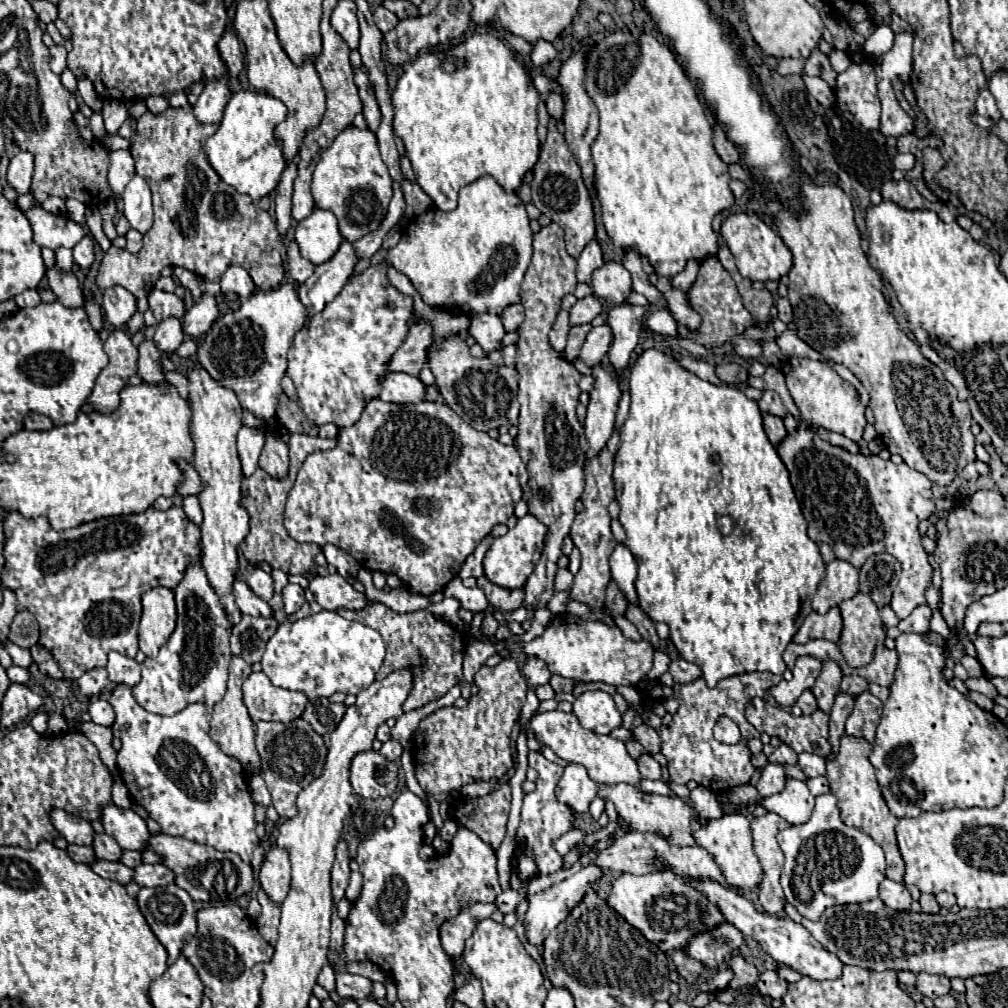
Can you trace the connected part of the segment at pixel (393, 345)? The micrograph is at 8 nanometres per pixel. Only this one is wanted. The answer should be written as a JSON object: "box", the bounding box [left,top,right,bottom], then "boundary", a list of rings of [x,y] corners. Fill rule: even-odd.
{"box":[286,263,414,425],"boundary":[[[378,263],[352,275],[338,297],[294,335],[286,375],[296,385],[300,409],[314,425],[354,425],[366,403],[380,395],[388,363],[408,335],[414,301],[390,285],[384,269]]]}

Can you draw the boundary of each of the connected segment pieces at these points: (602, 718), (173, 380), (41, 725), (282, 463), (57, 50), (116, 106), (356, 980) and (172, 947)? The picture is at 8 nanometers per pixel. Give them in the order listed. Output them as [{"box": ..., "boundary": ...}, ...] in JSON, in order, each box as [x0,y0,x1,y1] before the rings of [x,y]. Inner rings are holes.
[{"box":[572,691,622,735],"boundary":[[[586,691],[574,701],[572,707],[572,713],[578,717],[580,725],[592,733],[608,735],[622,725],[622,715],[612,695],[604,691]]]},{"box":[165,371,189,400],"boundary":[[[171,371],[165,373],[166,381],[174,385],[178,389],[180,396],[186,400],[189,400],[188,380],[186,376],[177,371]]]},{"box":[30,713,48,735],"boundary":[[[36,713],[36,715],[32,717],[32,721],[30,721],[30,727],[32,727],[36,733],[44,735],[46,729],[48,729],[48,715],[46,715],[46,713]]]},{"box":[260,431,288,477],"boundary":[[[266,431],[266,443],[260,453],[260,467],[272,477],[286,477],[288,473],[288,445]]]},{"box":[50,45,66,73],"boundary":[[[62,45],[50,47],[50,69],[54,73],[62,73],[66,69],[66,49]]]},{"box":[102,101,128,135],"boundary":[[[104,101],[102,117],[104,117],[106,131],[114,135],[114,133],[118,133],[120,125],[128,119],[128,107],[122,101]]]},{"box":[336,973,372,1001],"boundary":[[[336,973],[336,991],[342,999],[354,999],[364,1001],[372,995],[372,981],[362,975],[350,975],[350,973]]]},{"box":[136,883,196,963],"boundary":[[[172,883],[172,885],[166,885],[166,887],[156,887],[154,895],[150,899],[146,899],[146,887],[144,887],[144,889],[140,889],[136,901],[138,901],[140,911],[146,917],[150,929],[154,931],[158,941],[166,947],[168,963],[174,963],[178,959],[186,939],[196,933],[196,909],[194,909],[192,897],[184,889],[180,889]]]}]

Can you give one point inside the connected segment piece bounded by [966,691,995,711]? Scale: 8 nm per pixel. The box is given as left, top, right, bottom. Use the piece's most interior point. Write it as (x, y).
(983, 702)

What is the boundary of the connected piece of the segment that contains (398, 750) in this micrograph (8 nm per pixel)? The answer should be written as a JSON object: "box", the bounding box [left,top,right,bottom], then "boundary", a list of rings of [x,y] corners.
{"box":[380,739,402,761],"boundary":[[[390,739],[390,741],[386,741],[386,743],[382,745],[380,753],[382,753],[384,757],[388,757],[388,761],[398,761],[400,755],[402,755],[402,745],[400,745],[398,741]]]}

